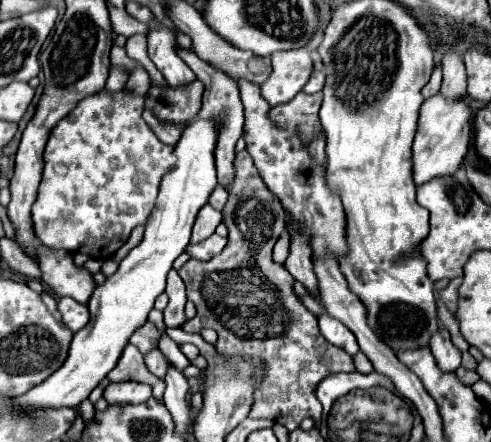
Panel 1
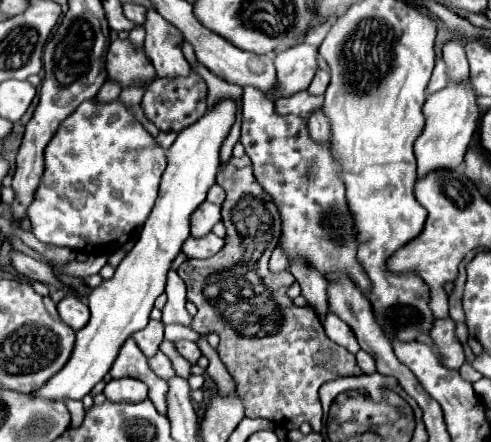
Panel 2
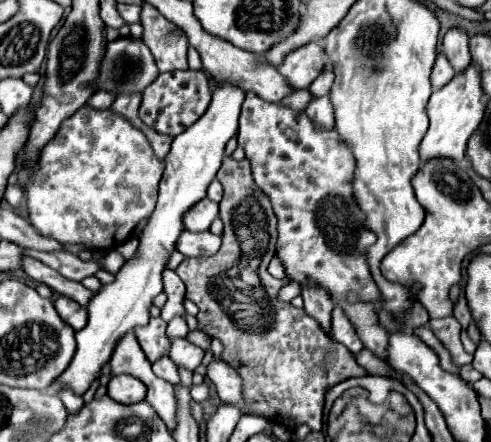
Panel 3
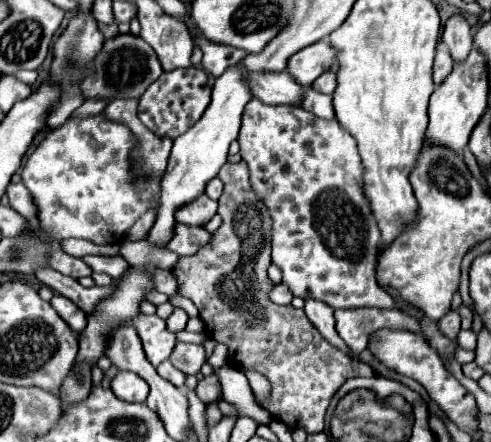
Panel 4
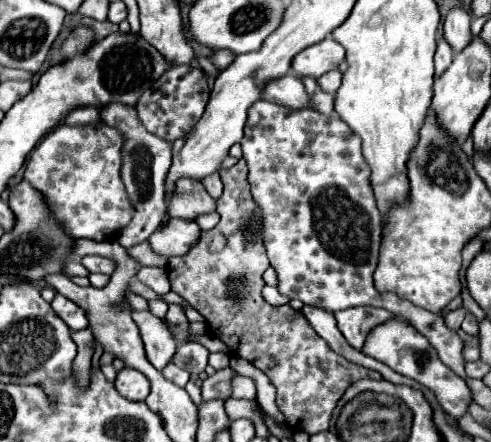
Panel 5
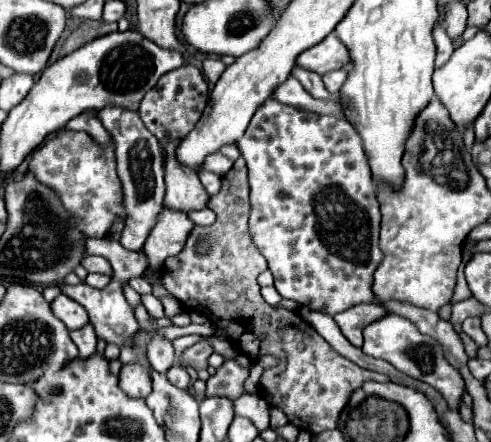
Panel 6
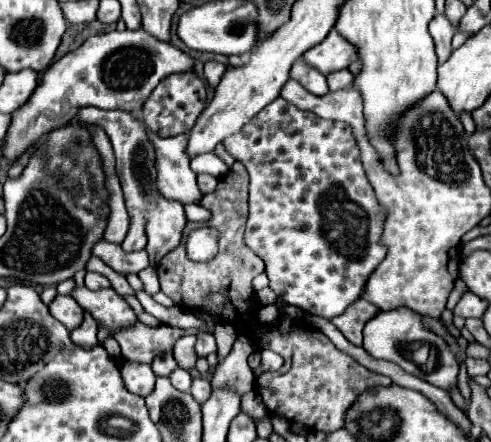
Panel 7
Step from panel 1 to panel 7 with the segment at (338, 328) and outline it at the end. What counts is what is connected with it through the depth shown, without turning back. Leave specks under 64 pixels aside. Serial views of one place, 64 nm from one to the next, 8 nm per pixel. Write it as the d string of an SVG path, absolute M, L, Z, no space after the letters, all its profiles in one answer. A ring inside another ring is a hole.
M356 300L356 304L350 304L344 314L332 318L332 324L340 328L340 332L346 336L348 342L362 346L362 328L368 320L372 320L372 316L376 316L376 312L380 310L374 304L366 300Z

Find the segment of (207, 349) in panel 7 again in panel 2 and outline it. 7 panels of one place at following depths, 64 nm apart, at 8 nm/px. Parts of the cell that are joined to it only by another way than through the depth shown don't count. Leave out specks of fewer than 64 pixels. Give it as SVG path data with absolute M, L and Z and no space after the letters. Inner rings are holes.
M180 340L180 342L176 342L176 348L178 348L178 352L180 352L190 364L196 364L196 360L200 358L200 348L198 348L194 342Z

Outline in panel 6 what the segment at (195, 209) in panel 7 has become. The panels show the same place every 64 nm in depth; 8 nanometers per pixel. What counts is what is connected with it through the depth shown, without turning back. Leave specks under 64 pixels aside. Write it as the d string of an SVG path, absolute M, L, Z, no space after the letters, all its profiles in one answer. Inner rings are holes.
M204 208L204 212L202 212L202 210L190 212L188 216L190 216L190 218L194 220L194 224L198 224L198 226L210 226L210 224L216 222L216 214L214 214L210 208Z

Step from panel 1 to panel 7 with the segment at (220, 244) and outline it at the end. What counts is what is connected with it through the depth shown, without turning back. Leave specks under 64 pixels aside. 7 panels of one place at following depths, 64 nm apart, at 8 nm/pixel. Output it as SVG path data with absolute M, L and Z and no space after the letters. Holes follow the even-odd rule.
M160 198L156 206L148 212L148 224L146 224L146 234L148 234L148 256L150 256L150 266L158 266L158 262L178 248L182 240L182 230L186 226L186 216L184 208L172 200Z

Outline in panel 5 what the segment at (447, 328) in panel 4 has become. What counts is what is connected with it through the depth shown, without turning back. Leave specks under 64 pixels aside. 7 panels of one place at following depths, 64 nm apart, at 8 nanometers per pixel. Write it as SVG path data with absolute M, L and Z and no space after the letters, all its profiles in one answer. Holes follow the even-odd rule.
M458 308L458 310L448 312L448 314L444 316L444 322L448 324L450 330L458 332L458 330L460 330L460 324L462 324L462 320L464 320L464 316L466 316L466 310L464 310L464 308Z

